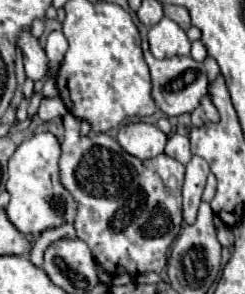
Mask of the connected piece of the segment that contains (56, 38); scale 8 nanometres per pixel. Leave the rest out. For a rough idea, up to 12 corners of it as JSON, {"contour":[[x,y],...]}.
{"contour":[[61,31],[49,33],[45,51],[53,77],[67,51]]}

